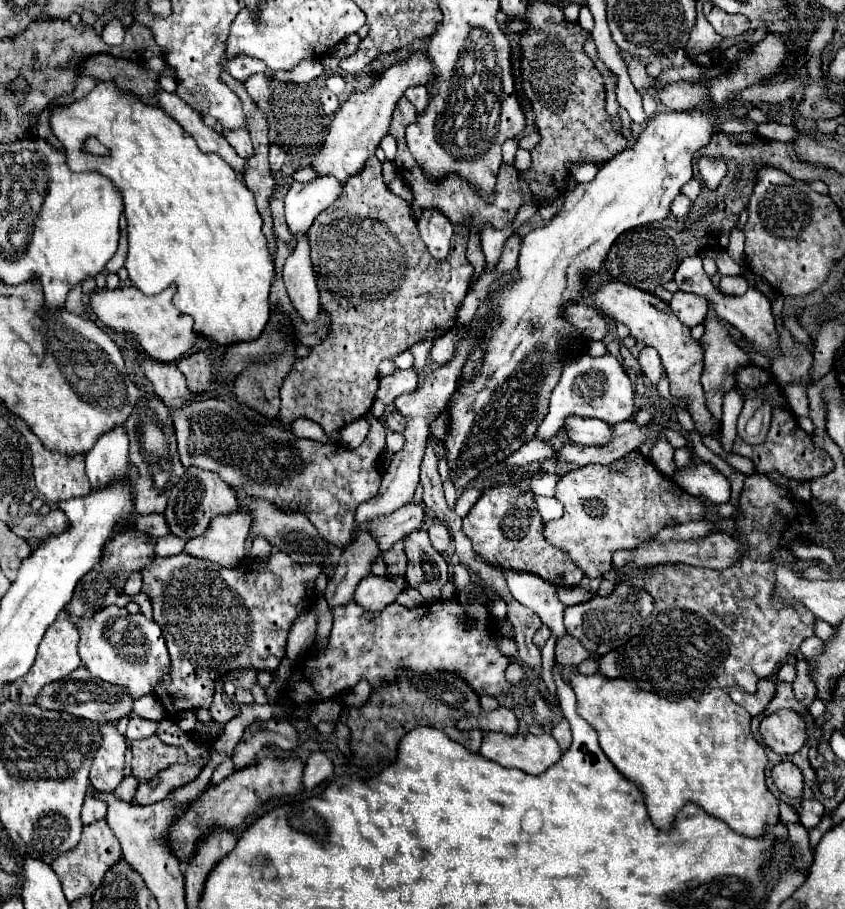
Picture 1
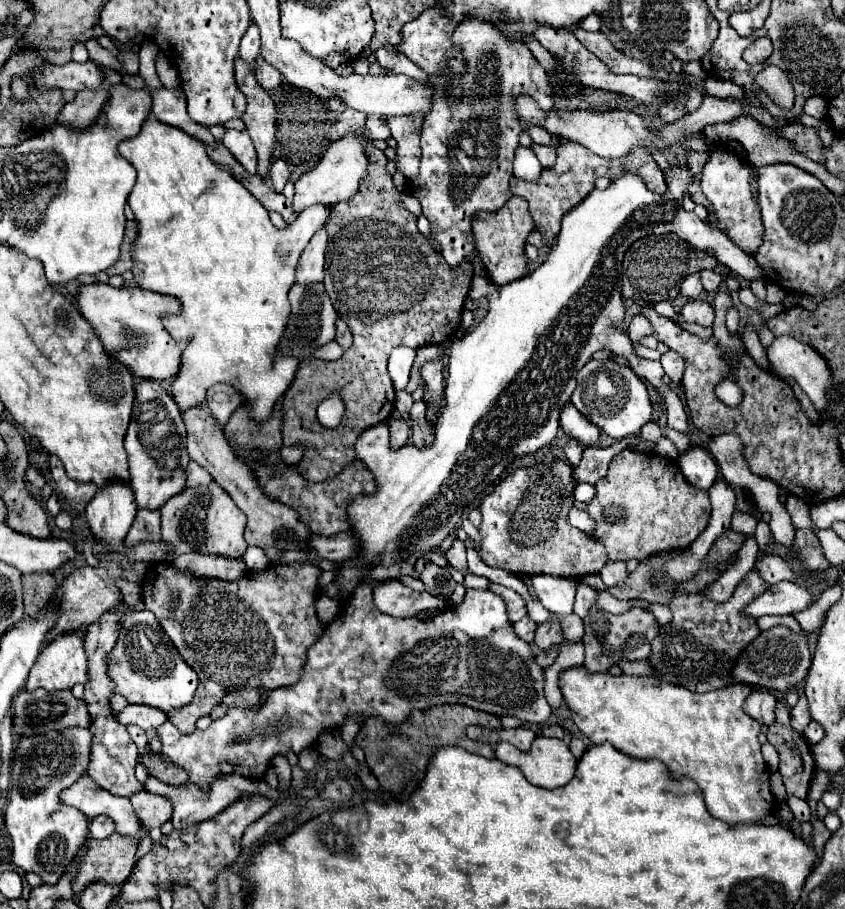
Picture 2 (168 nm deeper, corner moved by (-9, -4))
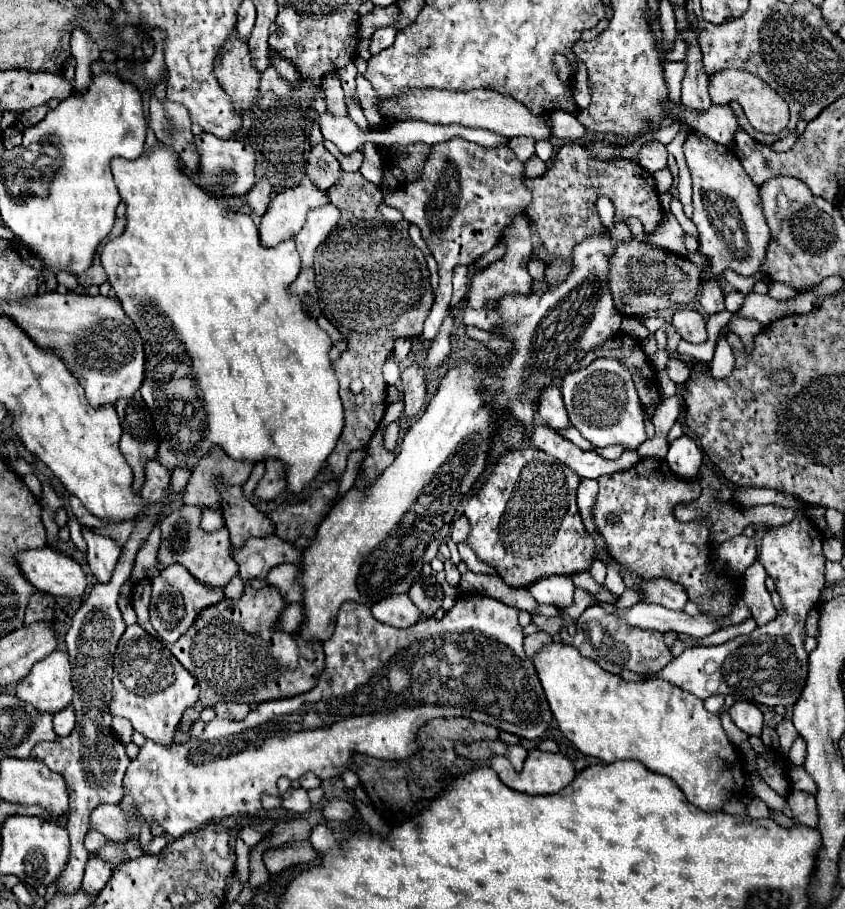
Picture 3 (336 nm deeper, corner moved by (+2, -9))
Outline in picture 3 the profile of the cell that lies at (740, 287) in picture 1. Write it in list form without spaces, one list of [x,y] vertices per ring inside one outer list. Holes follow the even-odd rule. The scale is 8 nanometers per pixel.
[[[722,335],[718,339],[714,359],[710,363],[710,373],[712,373],[712,377],[728,377],[732,373],[732,369],[734,369],[734,355],[732,355],[732,349],[730,349],[726,337]]]

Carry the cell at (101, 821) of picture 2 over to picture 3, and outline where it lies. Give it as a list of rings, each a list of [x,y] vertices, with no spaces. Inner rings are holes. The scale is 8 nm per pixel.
[[[88,831],[88,833],[86,833],[84,845],[86,845],[86,849],[88,849],[90,855],[96,853],[104,843],[106,843],[106,837],[104,837],[102,833],[96,833],[96,831]]]

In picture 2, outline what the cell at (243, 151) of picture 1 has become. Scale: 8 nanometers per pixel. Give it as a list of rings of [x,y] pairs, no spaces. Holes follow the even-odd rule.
[[[227,130],[223,136],[223,146],[235,156],[235,160],[239,160],[239,164],[249,174],[257,174],[257,154],[255,154],[253,142],[245,130],[243,132]]]

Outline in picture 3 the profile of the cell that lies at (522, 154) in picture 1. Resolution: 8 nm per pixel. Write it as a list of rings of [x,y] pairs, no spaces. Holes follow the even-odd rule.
[[[516,137],[508,141],[508,147],[514,151],[516,159],[520,163],[526,163],[526,159],[530,155],[534,155],[534,139],[526,139],[526,137]]]

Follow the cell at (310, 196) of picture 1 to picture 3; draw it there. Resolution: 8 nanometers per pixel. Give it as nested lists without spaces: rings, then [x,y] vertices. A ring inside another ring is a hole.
[[[160,141],[134,161],[114,157],[112,173],[114,173],[120,197],[126,203],[126,227],[122,235],[106,243],[100,257],[108,273],[108,281],[114,289],[114,295],[122,301],[126,315],[134,321],[146,347],[146,379],[144,379],[144,385],[140,387],[140,393],[154,417],[158,437],[162,441],[158,449],[160,465],[164,465],[170,471],[180,465],[196,467],[198,459],[204,457],[214,443],[220,449],[224,449],[226,455],[230,455],[232,459],[248,459],[254,463],[264,461],[266,457],[282,459],[288,467],[286,471],[288,487],[294,493],[302,491],[318,475],[318,471],[322,470],[326,457],[332,453],[344,427],[344,413],[342,413],[342,401],[338,395],[338,381],[332,371],[332,363],[328,359],[328,351],[332,347],[330,337],[316,325],[314,319],[310,319],[304,313],[300,299],[288,293],[288,285],[300,273],[300,257],[296,251],[294,237],[274,247],[260,245],[260,235],[252,217],[246,213],[234,213],[226,207],[220,207],[214,197],[208,197],[208,193],[204,193],[196,183],[192,183],[190,175],[182,167],[180,157],[176,157],[176,151],[170,145],[162,145]]]

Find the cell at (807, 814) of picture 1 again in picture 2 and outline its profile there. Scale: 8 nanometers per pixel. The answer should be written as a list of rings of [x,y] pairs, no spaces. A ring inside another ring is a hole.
[[[787,796],[787,804],[793,812],[793,816],[799,820],[799,822],[807,822],[811,818],[811,808],[807,806],[805,800],[797,798],[797,796]]]

